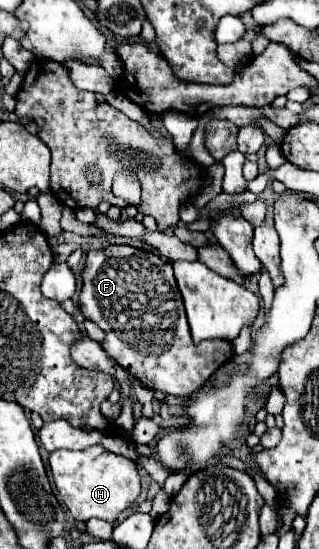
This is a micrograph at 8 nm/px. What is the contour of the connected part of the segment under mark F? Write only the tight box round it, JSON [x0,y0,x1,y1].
[79,244,231,396]

